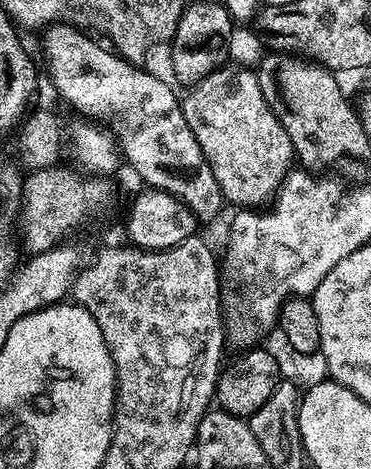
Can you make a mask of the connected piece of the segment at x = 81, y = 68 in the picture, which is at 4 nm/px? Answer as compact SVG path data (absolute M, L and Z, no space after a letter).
M52 24L41 34L47 70L56 92L73 109L80 110L80 115L112 122L107 124L117 133L122 157L131 161L148 187L177 196L200 223L217 217L225 207L225 199L205 152L201 152L201 144L197 144L197 136L193 136L193 128L189 128L189 120L185 120L180 95L175 95L165 79L135 66L139 64L94 42L73 26L76 25Z

